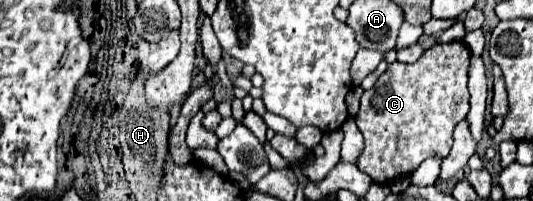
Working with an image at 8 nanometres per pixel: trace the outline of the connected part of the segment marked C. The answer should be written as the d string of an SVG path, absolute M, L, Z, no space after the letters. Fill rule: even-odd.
M450 41L444 45L434 45L422 53L416 63L392 63L386 73L376 81L376 85L364 91L360 101L360 111L356 115L356 125L364 135L364 151L358 157L358 169L372 177L374 183L390 185L396 179L410 175L428 157L446 157L452 147L454 127L468 115L468 67L470 51L464 41Z

